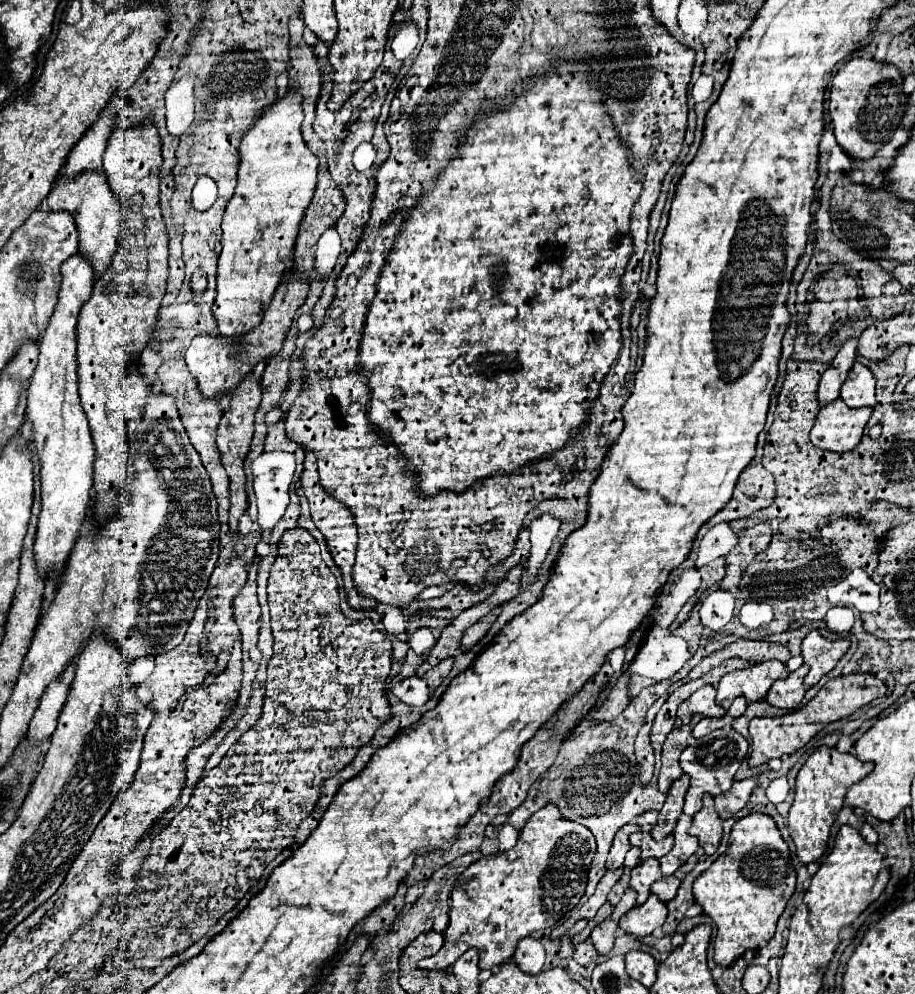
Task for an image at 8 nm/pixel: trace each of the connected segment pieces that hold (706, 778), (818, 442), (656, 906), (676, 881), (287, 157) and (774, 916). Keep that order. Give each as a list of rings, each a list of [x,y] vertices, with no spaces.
[[[731,727],[713,731],[711,735],[705,735],[703,739],[691,741],[691,745],[681,753],[681,769],[683,769],[683,773],[687,773],[691,777],[691,787],[685,795],[683,813],[695,815],[701,809],[701,797],[705,793],[717,797],[717,795],[729,791],[733,785],[733,775],[739,769],[741,761],[745,759],[747,749],[749,749],[749,745],[743,739],[743,735]]]
[[[841,397],[835,399],[833,403],[819,409],[811,429],[811,443],[819,449],[835,453],[853,451],[861,441],[871,411],[871,407],[851,409],[843,403]]]
[[[649,895],[645,905],[633,907],[627,915],[623,915],[619,927],[635,937],[645,937],[651,935],[653,929],[661,927],[665,919],[667,919],[667,907],[655,895]]]
[[[691,855],[691,859],[687,859],[687,863],[683,863],[683,867],[679,867],[679,871],[677,871],[675,875],[663,877],[659,883],[655,883],[655,885],[651,887],[651,891],[653,891],[663,903],[671,901],[671,899],[677,895],[677,889],[679,889],[681,881],[683,881],[685,875],[697,865],[697,861],[699,861],[699,857],[697,857],[697,855]]]
[[[289,89],[283,99],[277,99],[271,107],[263,111],[263,115],[253,123],[253,127],[245,133],[239,145],[239,183],[223,217],[223,251],[219,255],[217,265],[217,297],[211,307],[213,317],[217,321],[217,331],[225,339],[239,341],[239,335],[249,333],[261,323],[263,313],[273,299],[273,293],[281,283],[283,273],[287,271],[295,239],[299,235],[301,219],[311,203],[317,185],[319,159],[311,153],[311,149],[305,145],[301,137],[301,121],[301,99],[299,95],[295,95],[295,91]]]
[[[749,813],[739,819],[731,831],[727,853],[719,855],[719,859],[693,883],[695,901],[717,925],[717,965],[729,967],[745,951],[767,945],[793,891],[795,869],[789,847],[783,841],[775,821],[763,813]]]

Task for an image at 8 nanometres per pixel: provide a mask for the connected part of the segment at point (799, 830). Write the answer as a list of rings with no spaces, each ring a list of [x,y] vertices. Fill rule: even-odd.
[[[819,747],[801,767],[797,775],[795,801],[787,817],[789,823],[787,829],[797,847],[797,857],[803,865],[819,861],[821,855],[827,851],[831,825],[843,807],[847,789],[857,781],[861,781],[871,771],[873,771],[873,763],[863,763],[851,753],[839,753],[835,747]]]

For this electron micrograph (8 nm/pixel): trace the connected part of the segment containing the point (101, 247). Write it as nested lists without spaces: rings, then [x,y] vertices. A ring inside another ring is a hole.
[[[87,171],[73,179],[65,179],[51,189],[47,203],[53,211],[69,211],[73,215],[79,233],[79,253],[91,263],[97,275],[103,275],[121,235],[121,203],[115,199],[105,175]]]

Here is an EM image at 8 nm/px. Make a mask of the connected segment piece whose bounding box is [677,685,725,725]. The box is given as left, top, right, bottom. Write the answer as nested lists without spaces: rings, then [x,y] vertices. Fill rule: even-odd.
[[[713,685],[701,687],[685,703],[681,703],[677,717],[681,719],[683,725],[687,725],[691,721],[691,715],[695,715],[695,713],[699,713],[703,717],[723,717],[725,715],[725,711],[715,703],[715,687]]]

